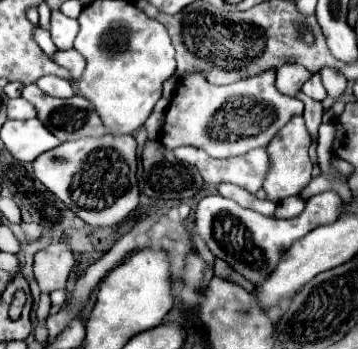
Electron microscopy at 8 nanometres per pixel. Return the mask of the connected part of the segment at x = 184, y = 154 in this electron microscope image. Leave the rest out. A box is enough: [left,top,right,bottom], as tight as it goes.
[173,148,269,192]

